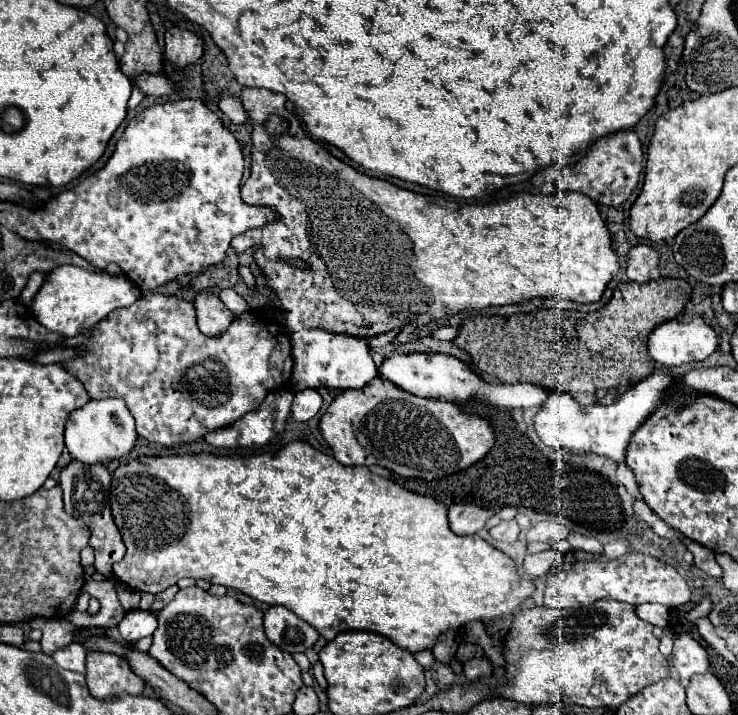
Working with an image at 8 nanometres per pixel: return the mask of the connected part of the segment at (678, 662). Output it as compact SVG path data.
M679 634L673 640L673 666L681 678L691 678L693 674L703 674L709 670L709 654L695 638Z

